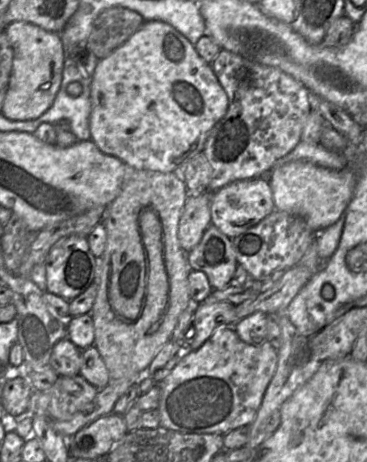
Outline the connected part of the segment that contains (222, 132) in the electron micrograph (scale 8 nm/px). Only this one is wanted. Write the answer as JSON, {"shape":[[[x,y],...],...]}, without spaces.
{"shape":[[[225,49],[210,66],[228,98],[227,111],[211,129],[203,149],[211,169],[208,190],[213,193],[236,180],[266,177],[277,161],[301,141],[303,126],[312,111],[312,94],[282,70]]]}

